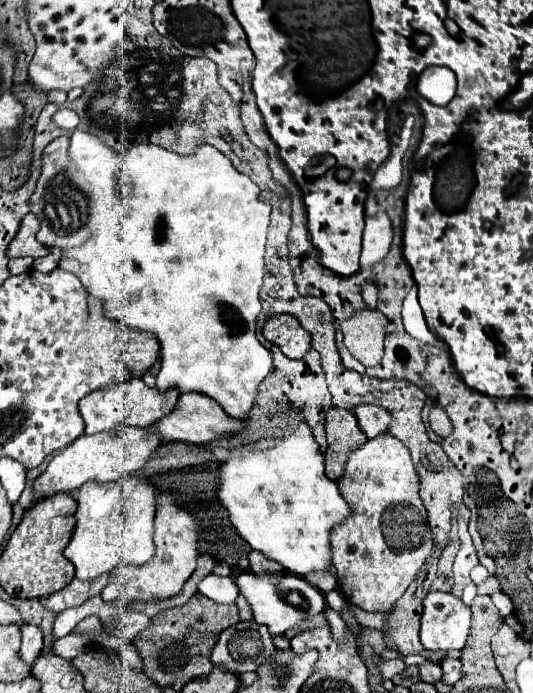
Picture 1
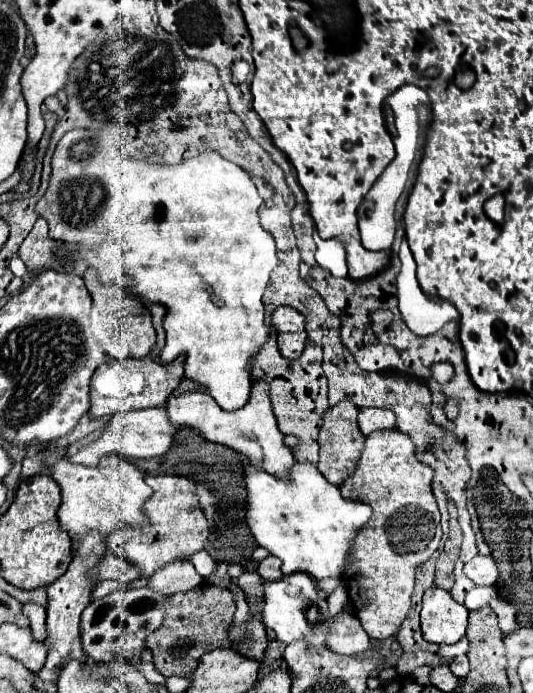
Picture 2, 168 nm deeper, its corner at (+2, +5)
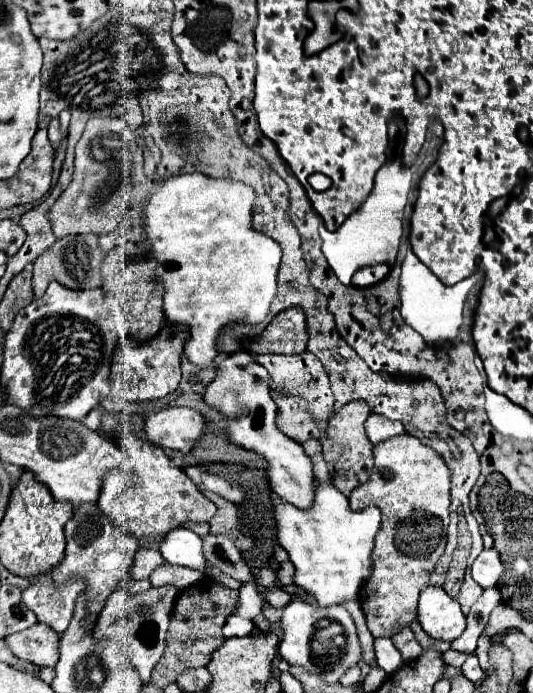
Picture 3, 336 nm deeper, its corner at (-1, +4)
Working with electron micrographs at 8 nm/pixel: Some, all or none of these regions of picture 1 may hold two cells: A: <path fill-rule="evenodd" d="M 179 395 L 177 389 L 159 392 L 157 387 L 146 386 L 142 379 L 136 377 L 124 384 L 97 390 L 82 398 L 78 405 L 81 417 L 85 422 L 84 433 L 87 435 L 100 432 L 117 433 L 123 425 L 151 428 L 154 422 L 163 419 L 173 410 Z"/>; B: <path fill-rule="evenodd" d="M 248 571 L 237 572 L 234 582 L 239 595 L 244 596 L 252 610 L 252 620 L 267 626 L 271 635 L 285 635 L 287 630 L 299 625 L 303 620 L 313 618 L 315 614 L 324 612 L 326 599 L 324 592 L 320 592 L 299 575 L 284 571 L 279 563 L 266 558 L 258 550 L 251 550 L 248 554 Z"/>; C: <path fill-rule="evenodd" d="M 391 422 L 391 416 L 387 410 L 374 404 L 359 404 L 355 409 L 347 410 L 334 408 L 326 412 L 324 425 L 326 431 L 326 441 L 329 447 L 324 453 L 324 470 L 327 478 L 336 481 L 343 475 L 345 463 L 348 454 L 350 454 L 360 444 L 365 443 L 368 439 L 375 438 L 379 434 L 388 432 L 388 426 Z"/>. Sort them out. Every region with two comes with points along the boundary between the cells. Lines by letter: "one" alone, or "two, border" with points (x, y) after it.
A: one
B: two, border (283, 570), (265, 573), (248, 571)
C: two, border (352, 411), (359, 428), (367, 439)

